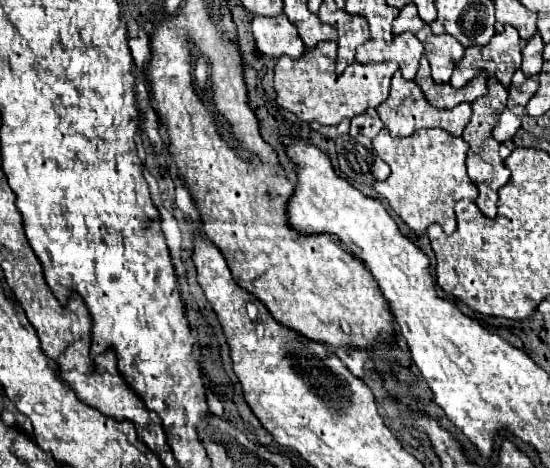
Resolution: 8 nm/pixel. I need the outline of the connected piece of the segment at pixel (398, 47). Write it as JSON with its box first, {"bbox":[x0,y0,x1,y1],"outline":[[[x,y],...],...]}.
{"bbox":[390,32,424,80],"outline":[[[404,32],[404,34],[394,36],[390,48],[392,48],[392,58],[400,64],[402,76],[412,80],[416,76],[418,62],[424,56],[422,42],[412,32]]]}

